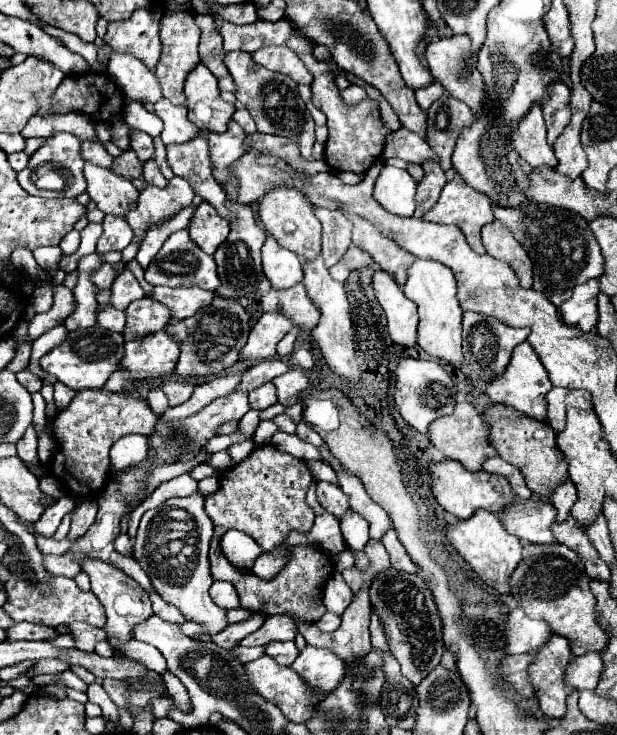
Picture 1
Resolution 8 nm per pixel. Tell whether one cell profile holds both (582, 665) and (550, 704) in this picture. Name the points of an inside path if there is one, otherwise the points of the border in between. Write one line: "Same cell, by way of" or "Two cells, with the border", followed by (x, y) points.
Two cells, with the border (571, 690), (570, 687), (568, 687), (567, 684), (565, 684), (564, 675), (565, 670), (569, 665), (569, 662), (571, 662), (571, 660), (574, 657)

